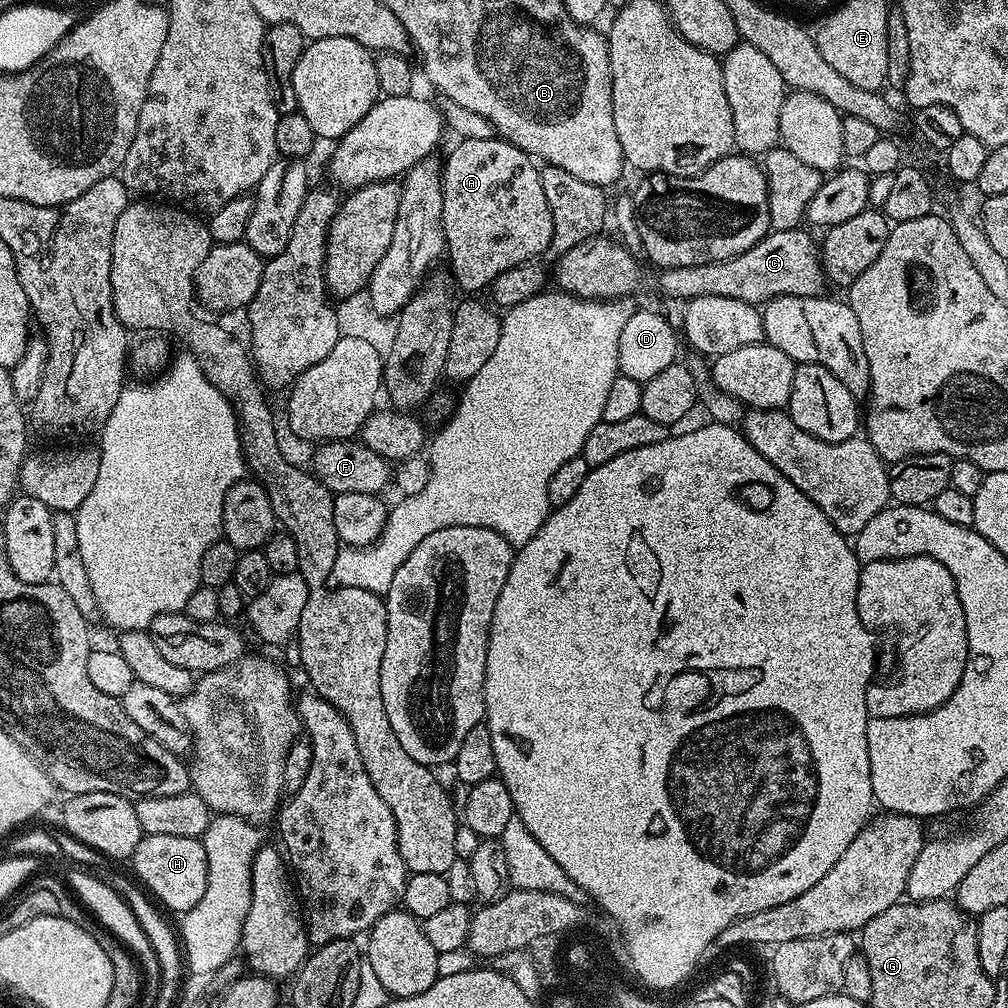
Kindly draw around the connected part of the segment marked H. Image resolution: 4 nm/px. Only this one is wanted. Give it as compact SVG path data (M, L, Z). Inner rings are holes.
M174 834L141 835L132 855L130 867L136 871L135 879L169 913L183 914L194 906L198 906L198 901L206 890L206 874L208 873L206 850L197 838L174 838Z

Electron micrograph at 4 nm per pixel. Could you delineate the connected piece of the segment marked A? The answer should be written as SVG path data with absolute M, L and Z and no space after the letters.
M474 138L460 140L442 164L442 230L446 264L452 267L451 279L464 294L476 294L479 288L487 289L498 274L506 274L527 260L543 257L550 246L552 219L542 190L542 178L537 161L503 138Z

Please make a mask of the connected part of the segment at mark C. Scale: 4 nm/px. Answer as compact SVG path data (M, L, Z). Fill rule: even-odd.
M791 228L781 232L772 230L763 236L750 250L738 254L729 260L720 260L717 264L702 266L682 266L665 268L659 273L660 288L672 300L687 302L703 296L729 296L746 301L747 304L763 306L779 296L818 296L825 291L826 277L824 267L820 264L820 250L817 241L811 240L800 228Z

